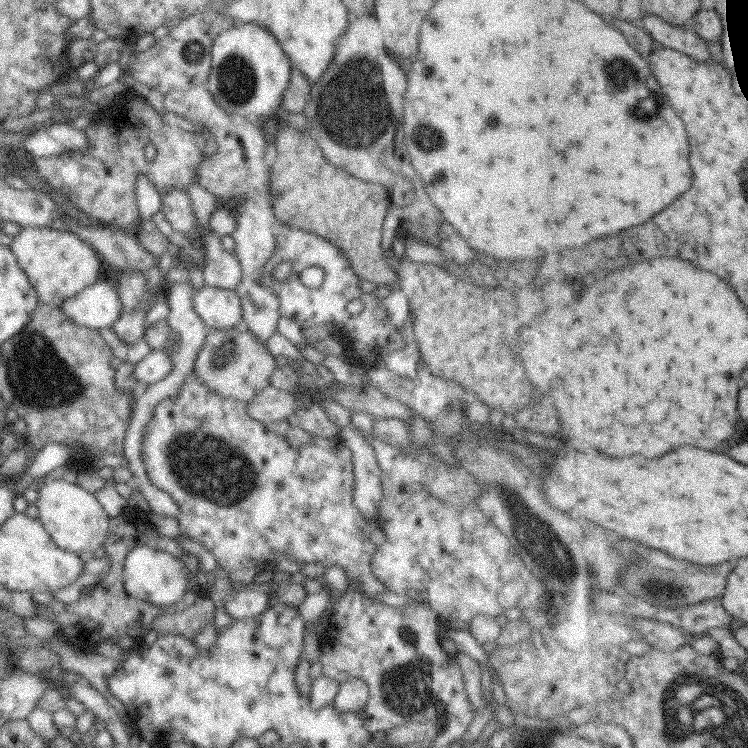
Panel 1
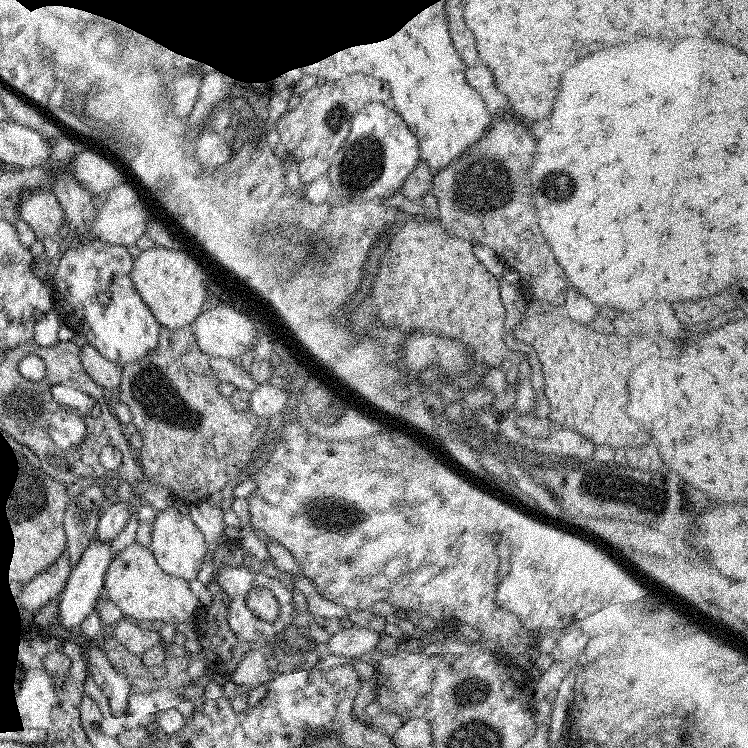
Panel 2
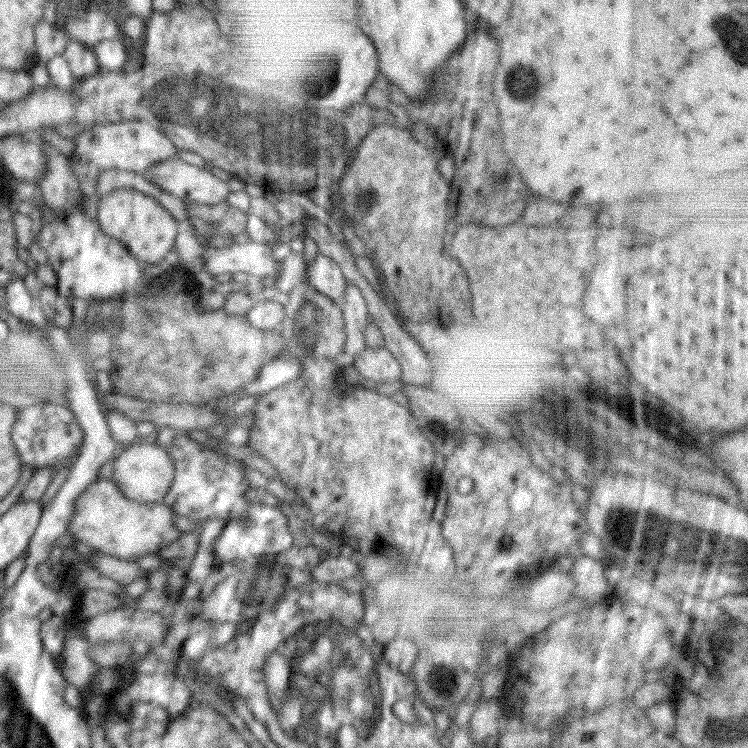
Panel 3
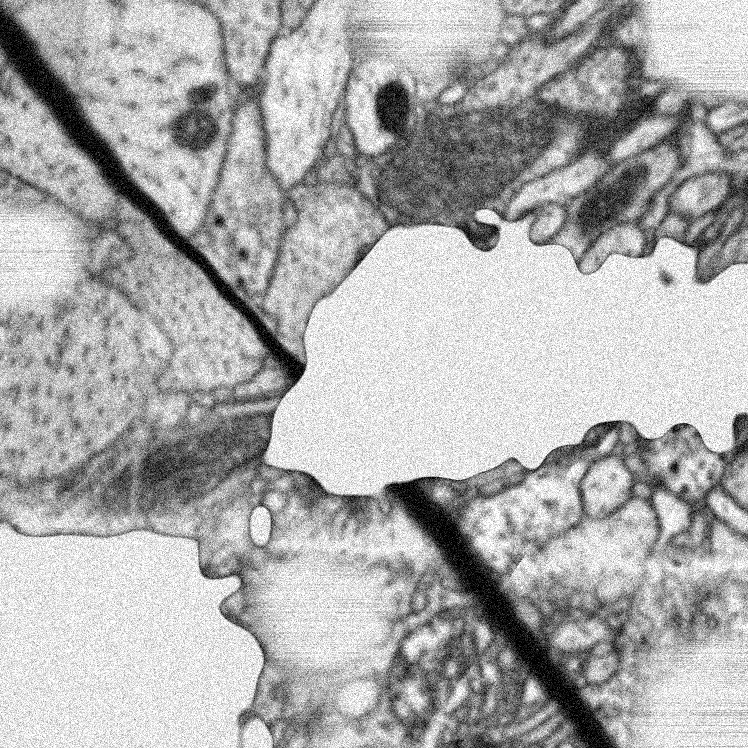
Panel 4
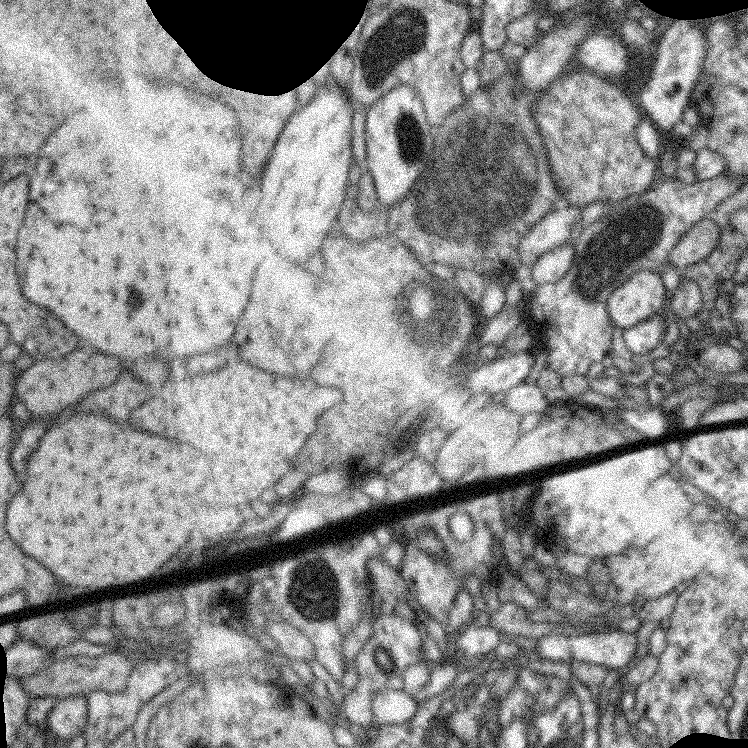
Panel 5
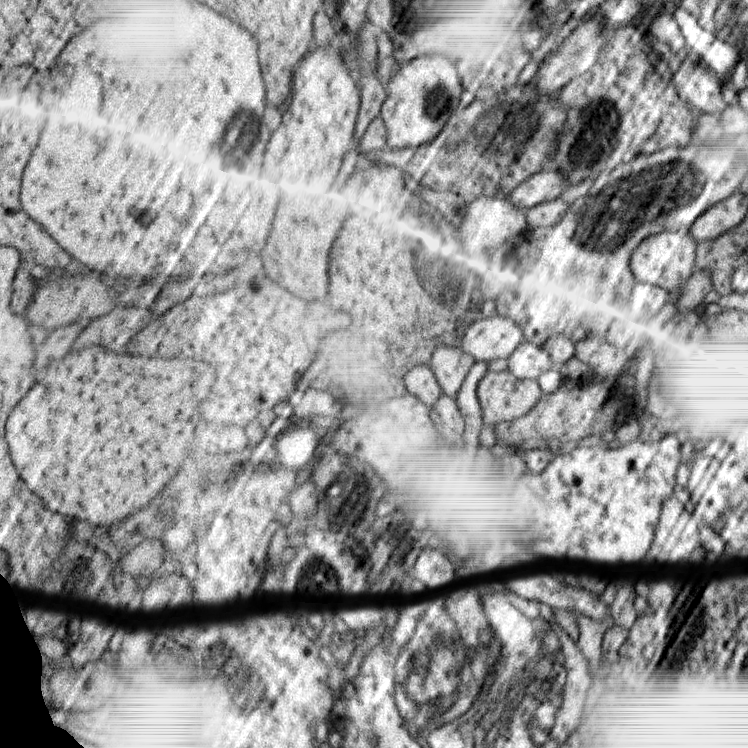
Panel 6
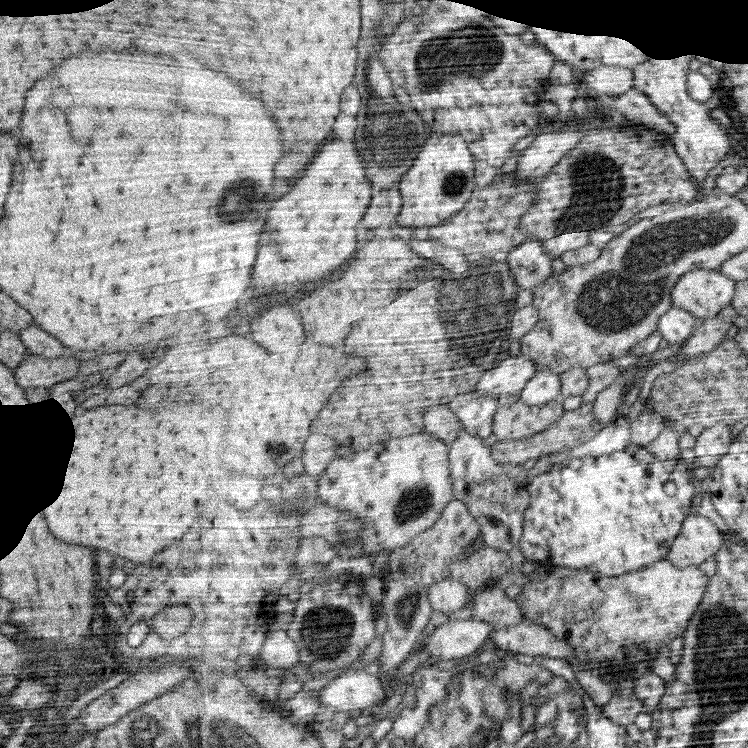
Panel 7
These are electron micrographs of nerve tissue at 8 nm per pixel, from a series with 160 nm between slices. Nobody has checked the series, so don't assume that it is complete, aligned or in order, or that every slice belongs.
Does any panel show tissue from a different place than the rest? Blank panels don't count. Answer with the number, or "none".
none

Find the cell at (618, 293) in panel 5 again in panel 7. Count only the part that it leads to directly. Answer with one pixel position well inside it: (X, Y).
(706, 292)

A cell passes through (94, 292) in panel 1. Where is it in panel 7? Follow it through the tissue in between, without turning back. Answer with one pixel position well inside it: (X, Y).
(512, 375)

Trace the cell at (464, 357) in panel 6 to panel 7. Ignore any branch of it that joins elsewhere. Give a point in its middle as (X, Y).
(479, 412)

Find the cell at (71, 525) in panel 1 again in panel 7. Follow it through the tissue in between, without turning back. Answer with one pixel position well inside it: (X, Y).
(700, 538)

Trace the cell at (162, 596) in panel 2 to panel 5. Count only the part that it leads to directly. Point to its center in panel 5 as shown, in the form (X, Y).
(652, 572)

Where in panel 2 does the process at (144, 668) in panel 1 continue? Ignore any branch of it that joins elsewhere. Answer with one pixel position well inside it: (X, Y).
(298, 744)

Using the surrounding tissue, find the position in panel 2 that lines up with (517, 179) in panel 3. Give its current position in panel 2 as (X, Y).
(568, 287)

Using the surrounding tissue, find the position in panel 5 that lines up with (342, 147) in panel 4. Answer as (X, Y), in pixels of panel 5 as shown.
(373, 188)

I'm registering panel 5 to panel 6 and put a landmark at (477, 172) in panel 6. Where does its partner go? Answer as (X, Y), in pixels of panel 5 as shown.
(469, 235)

